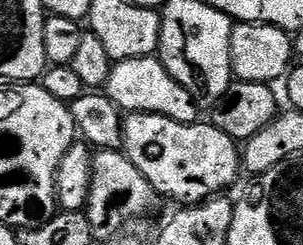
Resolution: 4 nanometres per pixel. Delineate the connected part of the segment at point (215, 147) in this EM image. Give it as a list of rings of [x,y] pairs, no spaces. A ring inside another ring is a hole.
[[[133,112],[123,121],[124,155],[138,166],[157,194],[177,200],[177,205],[201,204],[211,196],[221,195],[235,182],[236,175],[241,175],[242,152],[237,141],[211,122],[183,124],[153,112]]]

